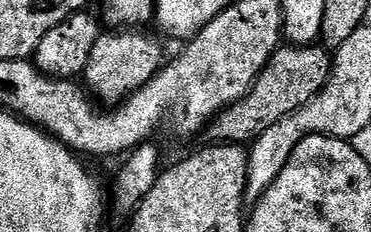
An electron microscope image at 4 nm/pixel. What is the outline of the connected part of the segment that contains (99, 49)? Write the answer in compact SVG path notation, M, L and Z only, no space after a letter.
M126 27L121 31L103 32L96 39L96 47L92 47L92 55L84 74L85 80L90 80L88 89L91 94L119 93L119 98L125 99L156 76L164 65L162 45L152 34L146 32L150 31L135 31Z

